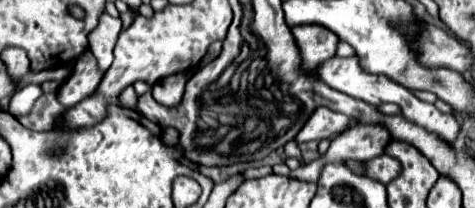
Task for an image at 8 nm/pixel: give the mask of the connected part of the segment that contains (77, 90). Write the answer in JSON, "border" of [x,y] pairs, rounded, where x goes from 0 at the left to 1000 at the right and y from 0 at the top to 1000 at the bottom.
{"border":[[[189,245],[173,255],[164,274],[147,370],[126,409],[120,438],[122,486],[139,524],[156,514],[200,442],[215,370],[219,370],[219,341],[206,332],[198,264]]]}

